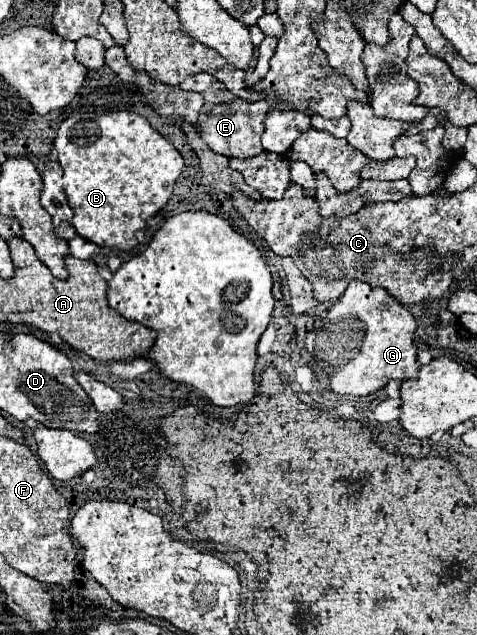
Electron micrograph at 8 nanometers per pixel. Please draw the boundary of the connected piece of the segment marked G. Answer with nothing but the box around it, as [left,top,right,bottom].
[309,279,419,395]

